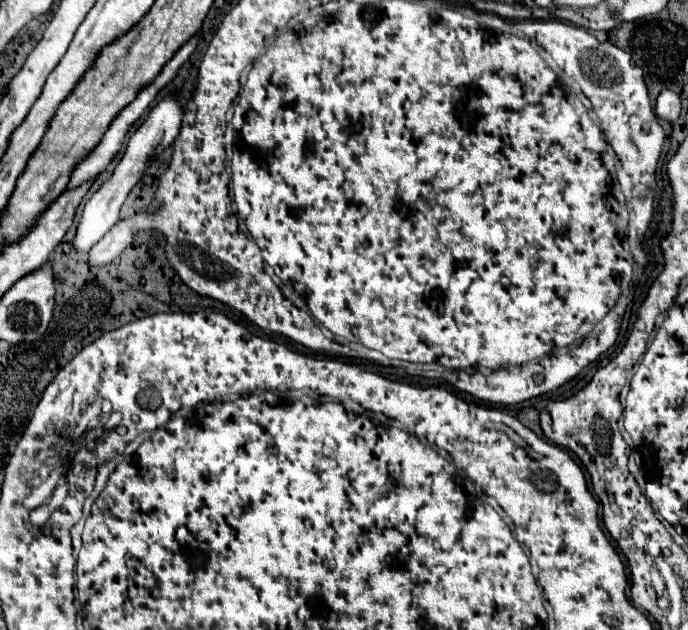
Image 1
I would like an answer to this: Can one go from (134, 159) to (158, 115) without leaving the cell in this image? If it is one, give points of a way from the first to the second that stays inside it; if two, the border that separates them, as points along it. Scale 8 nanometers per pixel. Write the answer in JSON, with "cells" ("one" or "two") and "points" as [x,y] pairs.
{"cells":"one","points":[[149,137]]}

